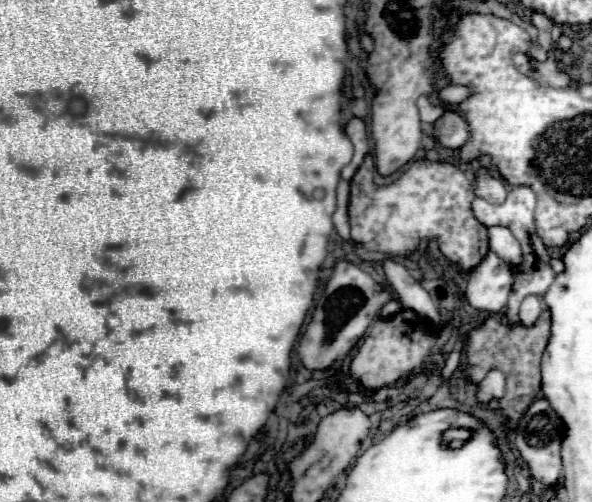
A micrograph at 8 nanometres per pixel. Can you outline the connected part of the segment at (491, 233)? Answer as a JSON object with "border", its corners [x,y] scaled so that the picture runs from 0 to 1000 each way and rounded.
{"border":[[[831,450],[824,454],[824,474],[828,474],[828,498],[851,518],[861,530],[872,530],[883,518],[882,498],[868,466],[851,454],[851,450]]]}

